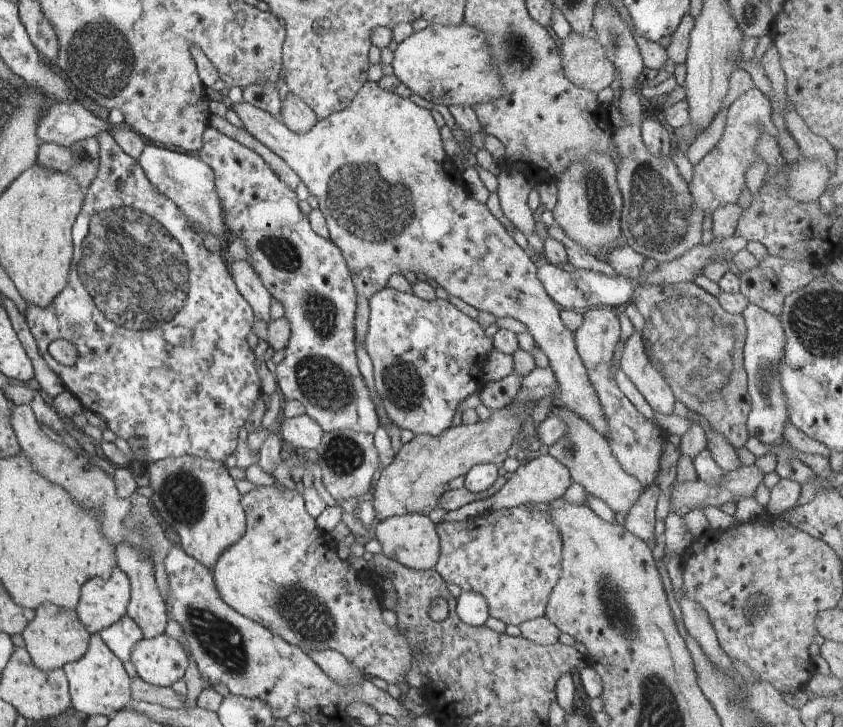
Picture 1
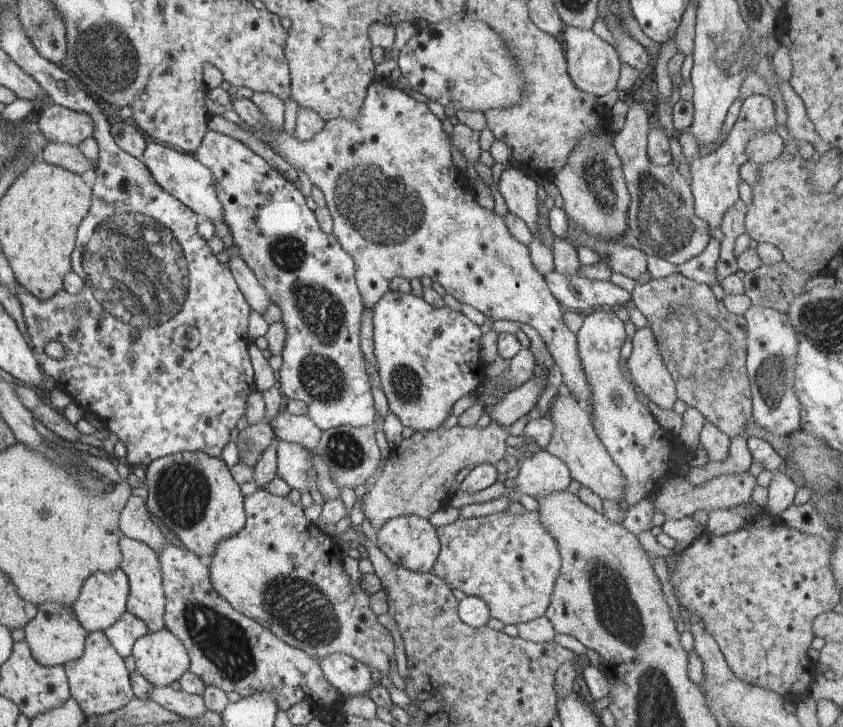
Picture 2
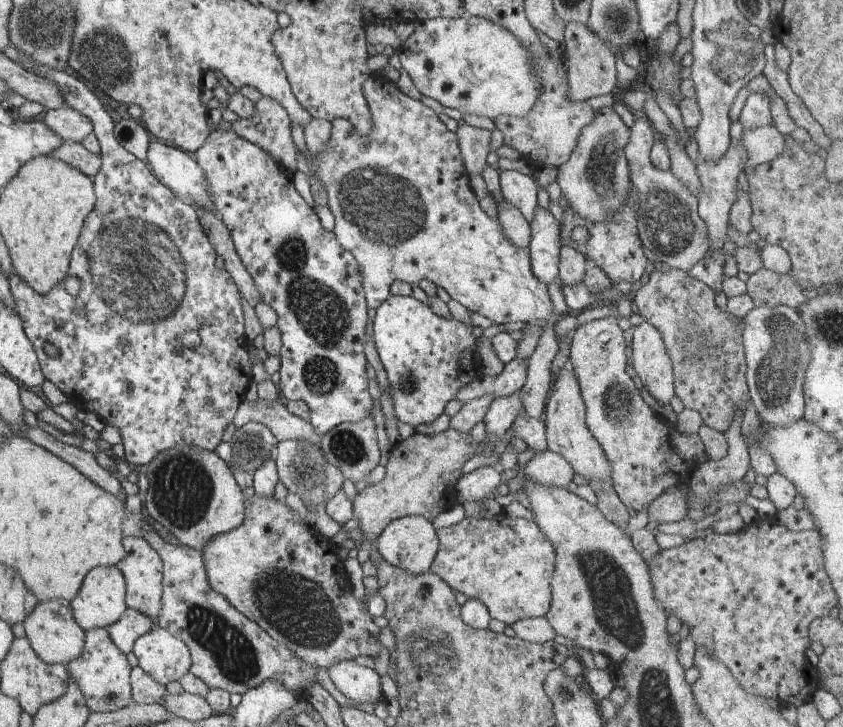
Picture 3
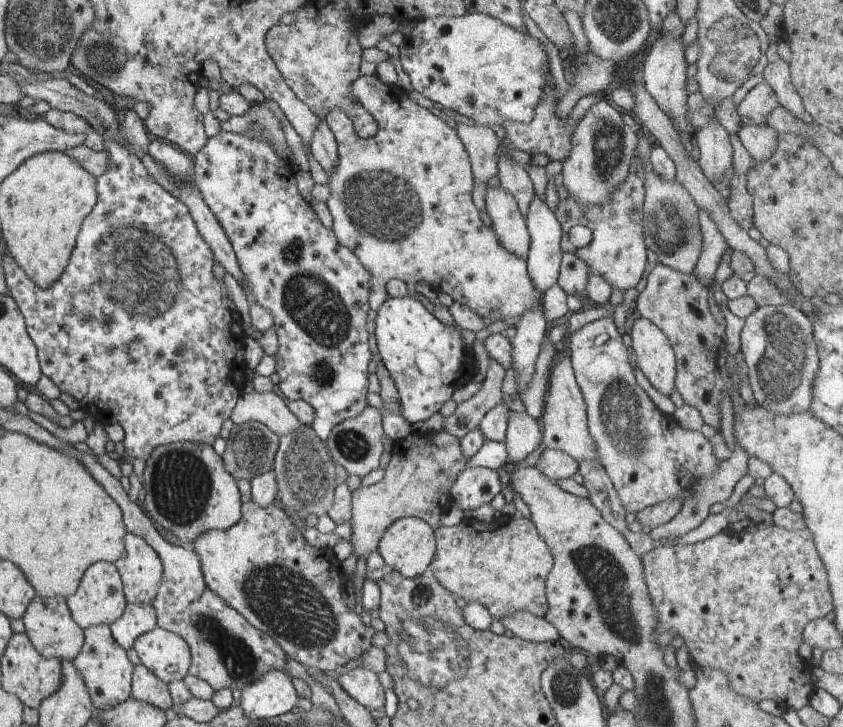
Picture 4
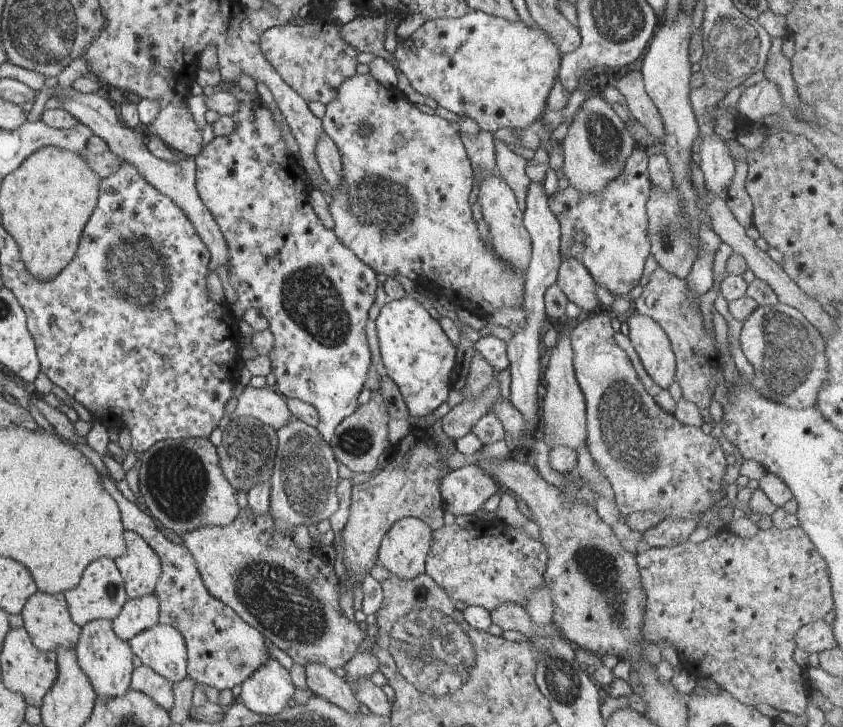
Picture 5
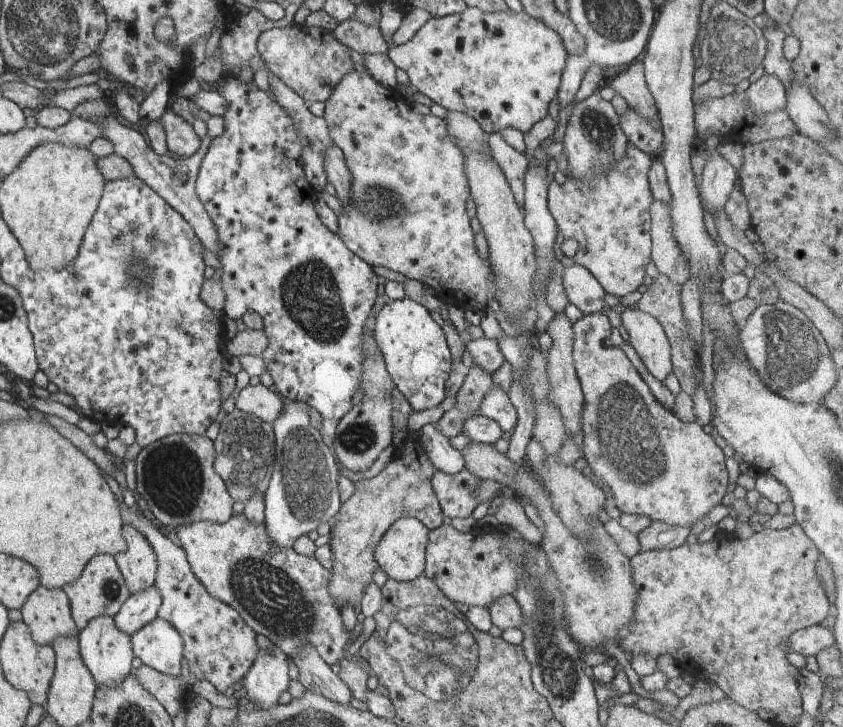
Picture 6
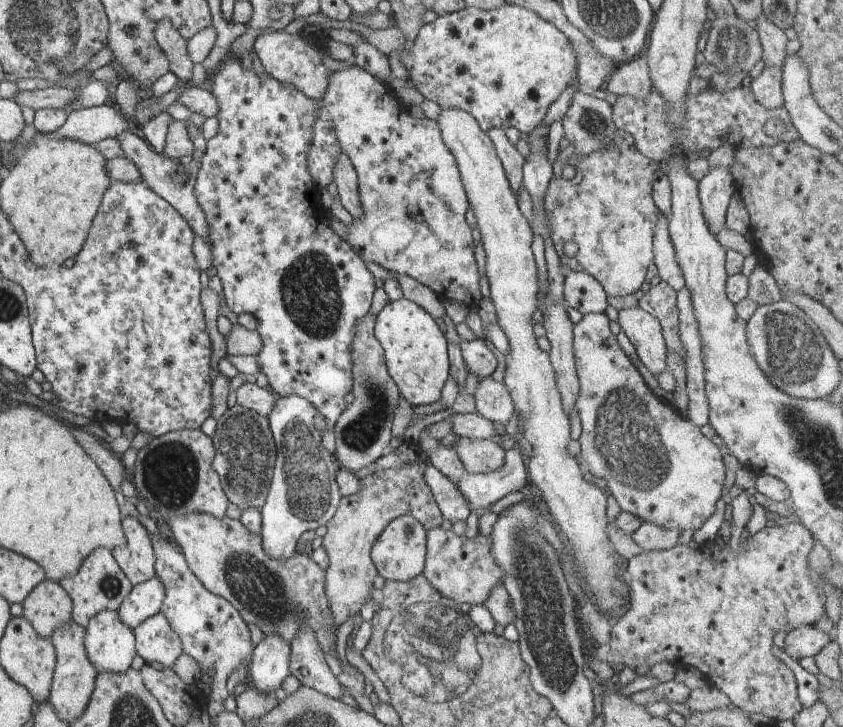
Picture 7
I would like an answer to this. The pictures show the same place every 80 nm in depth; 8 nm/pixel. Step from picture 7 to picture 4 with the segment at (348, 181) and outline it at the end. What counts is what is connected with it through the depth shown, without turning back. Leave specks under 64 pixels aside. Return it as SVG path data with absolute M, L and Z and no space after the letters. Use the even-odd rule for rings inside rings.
M323 119L316 126L315 132L308 142L308 148L311 156L313 156L319 166L329 176L329 173L336 167L338 154L336 153L334 136Z

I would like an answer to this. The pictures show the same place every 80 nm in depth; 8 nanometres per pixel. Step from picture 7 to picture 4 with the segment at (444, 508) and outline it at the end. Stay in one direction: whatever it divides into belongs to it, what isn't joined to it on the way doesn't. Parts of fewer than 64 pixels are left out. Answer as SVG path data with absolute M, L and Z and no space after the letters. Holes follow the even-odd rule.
M467 467L457 473L449 485L450 507L475 510L499 493L504 480L502 472L485 467Z

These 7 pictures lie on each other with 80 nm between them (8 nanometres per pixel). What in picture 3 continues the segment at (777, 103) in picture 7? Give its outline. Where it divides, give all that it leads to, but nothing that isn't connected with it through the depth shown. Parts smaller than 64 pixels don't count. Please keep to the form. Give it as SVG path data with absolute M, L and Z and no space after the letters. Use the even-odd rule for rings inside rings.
M769 90L749 93L738 116L743 131L772 124L770 100L771 92Z

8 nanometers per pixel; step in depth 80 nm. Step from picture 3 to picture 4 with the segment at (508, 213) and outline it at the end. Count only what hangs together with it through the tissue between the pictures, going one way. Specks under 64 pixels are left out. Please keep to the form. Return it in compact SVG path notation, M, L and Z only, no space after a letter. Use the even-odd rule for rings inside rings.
M487 185L484 208L499 246L525 261L528 253L528 230L515 199L501 185Z

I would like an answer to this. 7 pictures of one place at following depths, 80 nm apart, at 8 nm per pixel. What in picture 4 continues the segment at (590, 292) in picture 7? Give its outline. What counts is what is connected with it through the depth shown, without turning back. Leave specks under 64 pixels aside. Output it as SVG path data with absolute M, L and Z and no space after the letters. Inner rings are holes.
M567 251L562 253L556 285L566 295L579 297L583 300L583 303L590 303L586 296L588 275L588 266L580 258L577 258L573 253L568 253Z

